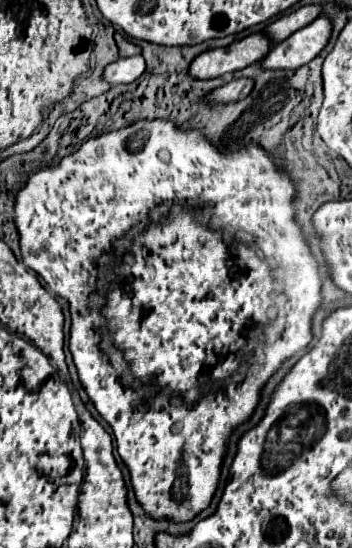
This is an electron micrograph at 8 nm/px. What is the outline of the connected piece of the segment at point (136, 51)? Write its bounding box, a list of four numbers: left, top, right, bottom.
[114,31,140,57]

